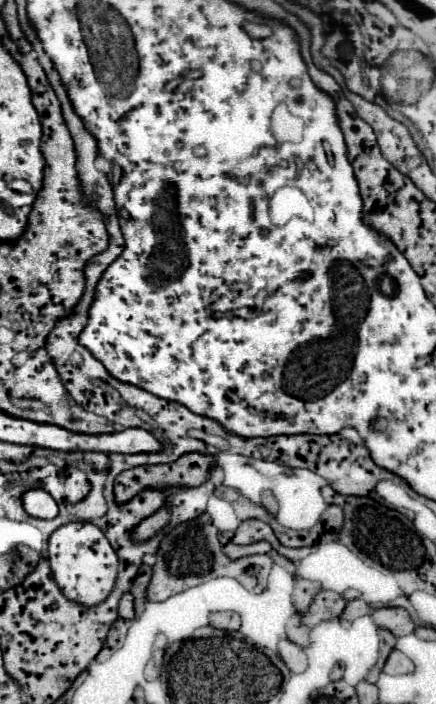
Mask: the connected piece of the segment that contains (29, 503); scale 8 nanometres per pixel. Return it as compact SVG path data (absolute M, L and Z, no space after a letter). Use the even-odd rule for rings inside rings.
M32 489L26 491L22 495L22 503L24 509L32 515L32 517L40 517L40 519L54 519L58 515L58 505L52 499L52 495L48 495L42 489Z

